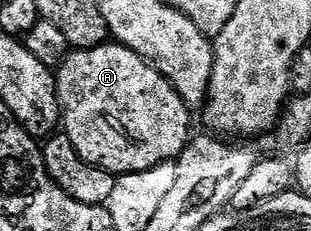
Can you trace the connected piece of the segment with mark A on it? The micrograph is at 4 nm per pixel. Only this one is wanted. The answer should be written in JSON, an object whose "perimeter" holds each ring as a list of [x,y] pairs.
{"perimeter":[[[108,43],[92,49],[75,49],[58,66],[57,84],[65,116],[65,136],[83,159],[105,171],[122,175],[151,169],[162,161],[175,161],[188,141],[192,140],[192,110],[183,96],[154,64],[129,47]]]}

